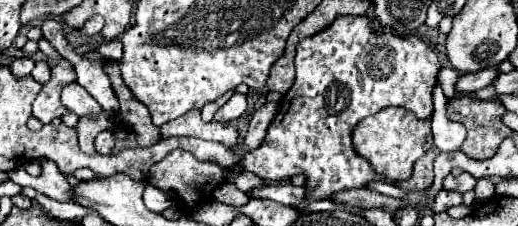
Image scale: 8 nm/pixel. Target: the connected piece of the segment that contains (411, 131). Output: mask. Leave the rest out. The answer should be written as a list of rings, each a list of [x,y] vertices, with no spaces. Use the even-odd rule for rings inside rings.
[[[384,108],[368,118],[364,118],[352,134],[354,150],[368,158],[374,170],[390,182],[404,182],[412,176],[412,166],[418,158],[432,148],[430,122],[418,120],[410,110],[404,108]]]

